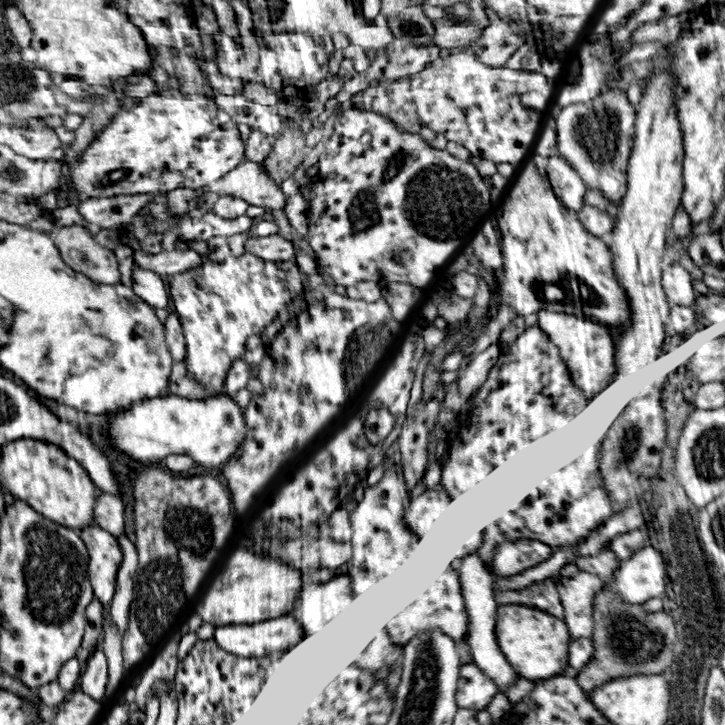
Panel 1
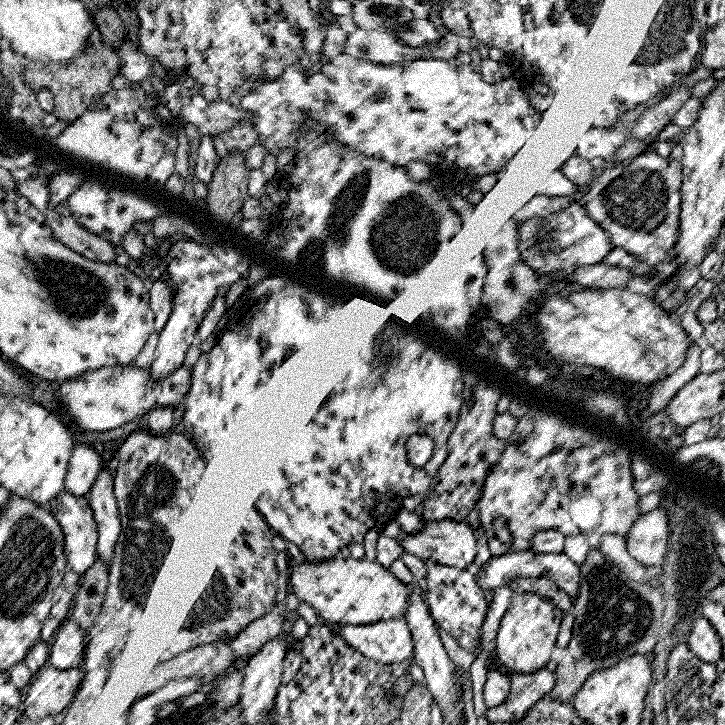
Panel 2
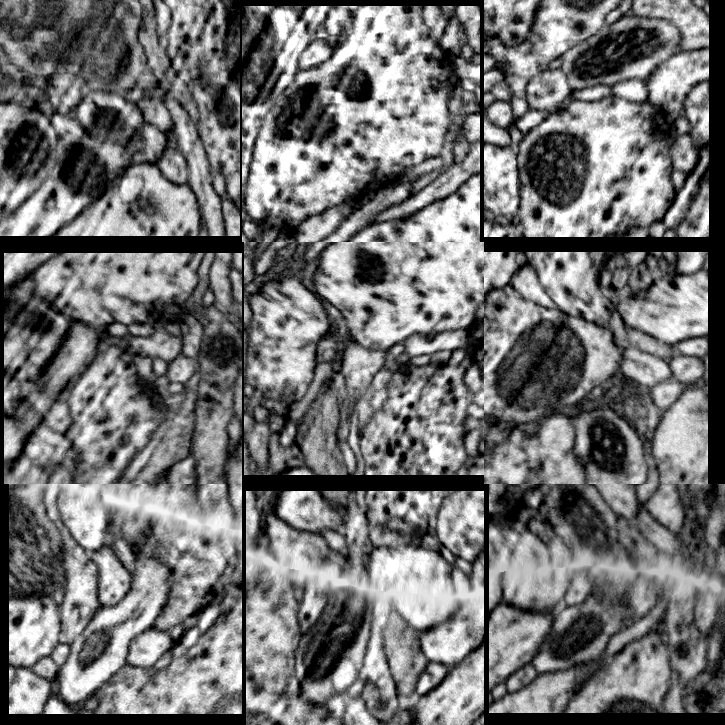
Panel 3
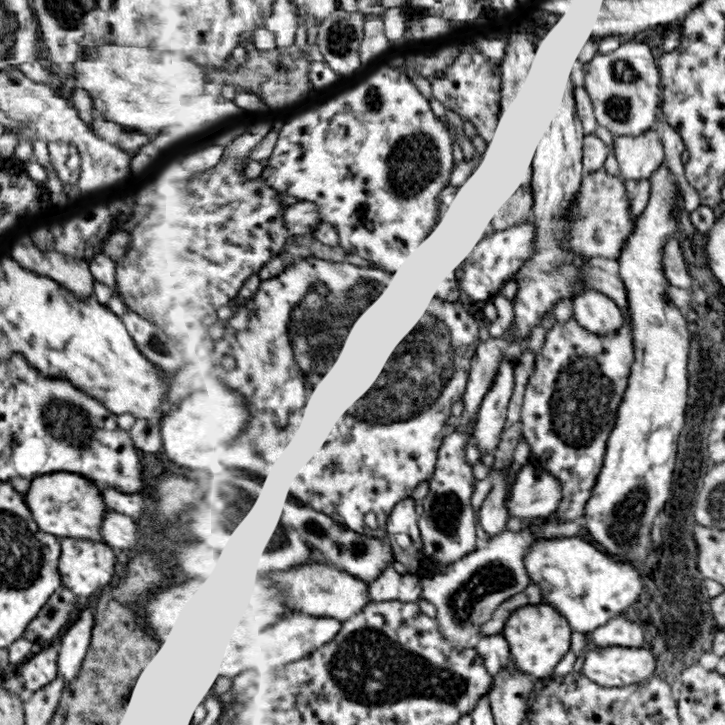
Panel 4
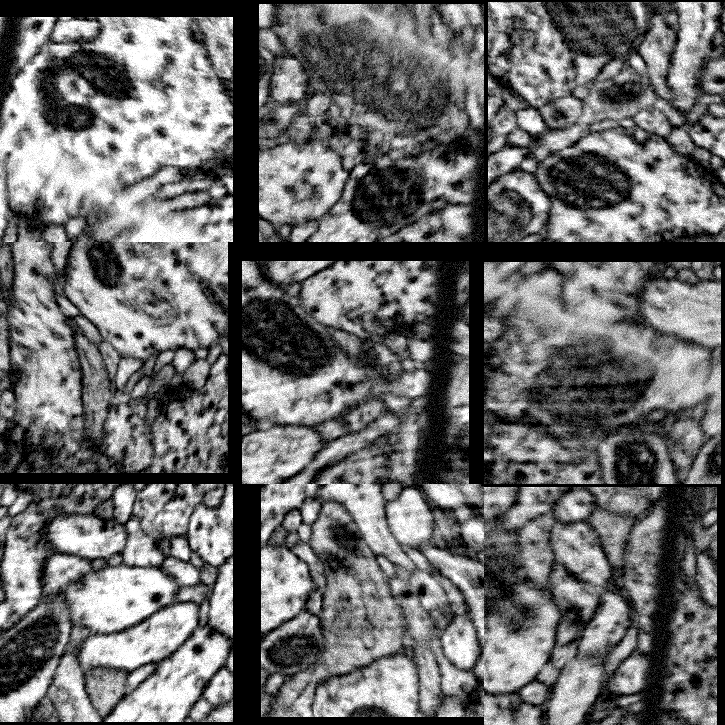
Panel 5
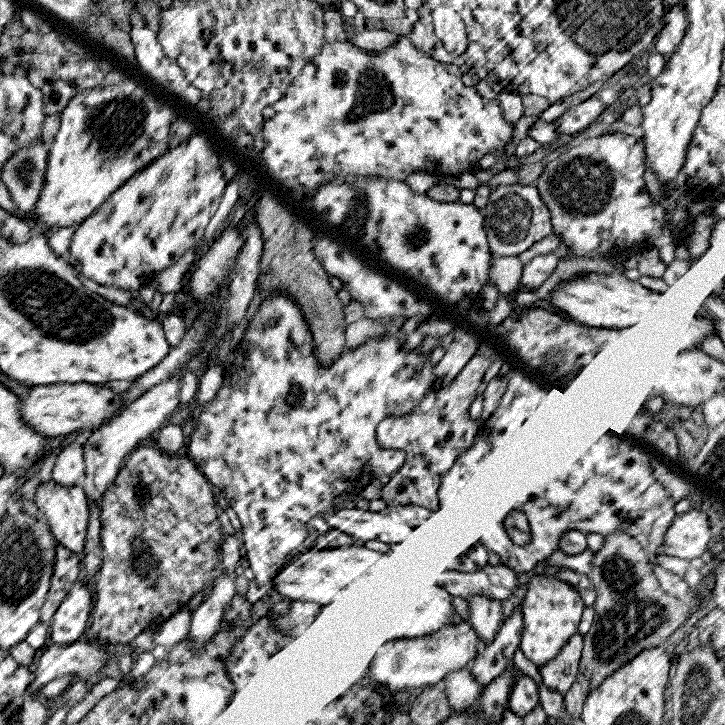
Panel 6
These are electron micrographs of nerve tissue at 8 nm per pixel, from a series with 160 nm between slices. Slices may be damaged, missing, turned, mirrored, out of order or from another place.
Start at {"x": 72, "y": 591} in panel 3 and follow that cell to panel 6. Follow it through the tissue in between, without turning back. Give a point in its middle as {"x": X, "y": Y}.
{"x": 66, "y": 570}

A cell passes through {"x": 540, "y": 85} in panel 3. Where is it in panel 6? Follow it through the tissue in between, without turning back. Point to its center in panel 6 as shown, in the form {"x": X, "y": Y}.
{"x": 575, "y": 120}

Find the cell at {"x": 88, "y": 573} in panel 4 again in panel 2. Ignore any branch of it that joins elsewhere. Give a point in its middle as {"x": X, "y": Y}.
{"x": 80, "y": 535}

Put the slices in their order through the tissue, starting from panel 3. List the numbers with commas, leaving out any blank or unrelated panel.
3, 5, 6, 2, 1, 4

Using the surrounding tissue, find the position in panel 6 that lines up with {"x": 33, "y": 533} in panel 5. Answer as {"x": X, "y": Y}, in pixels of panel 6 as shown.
{"x": 264, "y": 510}

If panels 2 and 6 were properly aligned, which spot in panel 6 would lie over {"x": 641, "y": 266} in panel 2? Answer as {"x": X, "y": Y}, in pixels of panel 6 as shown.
{"x": 588, "y": 237}

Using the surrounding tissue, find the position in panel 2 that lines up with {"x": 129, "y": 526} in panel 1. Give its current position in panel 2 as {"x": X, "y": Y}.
{"x": 116, "y": 497}

